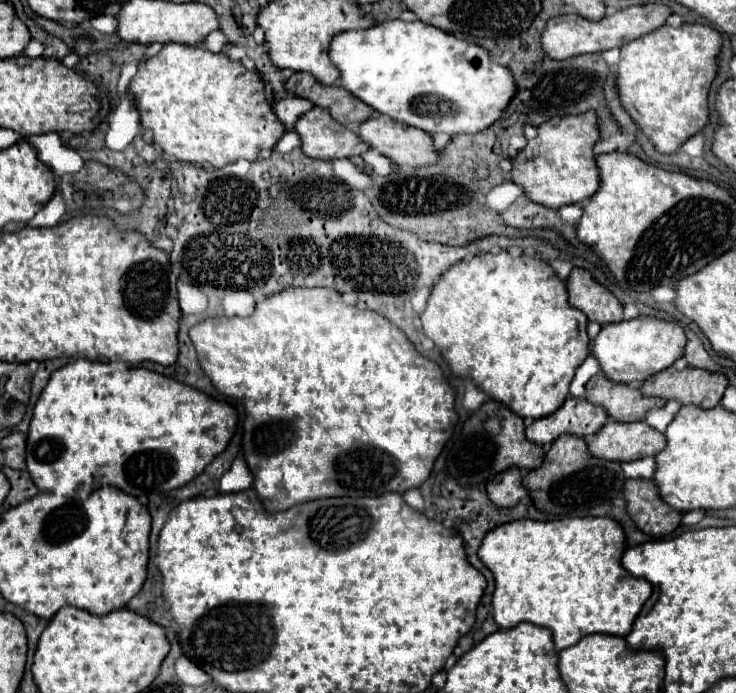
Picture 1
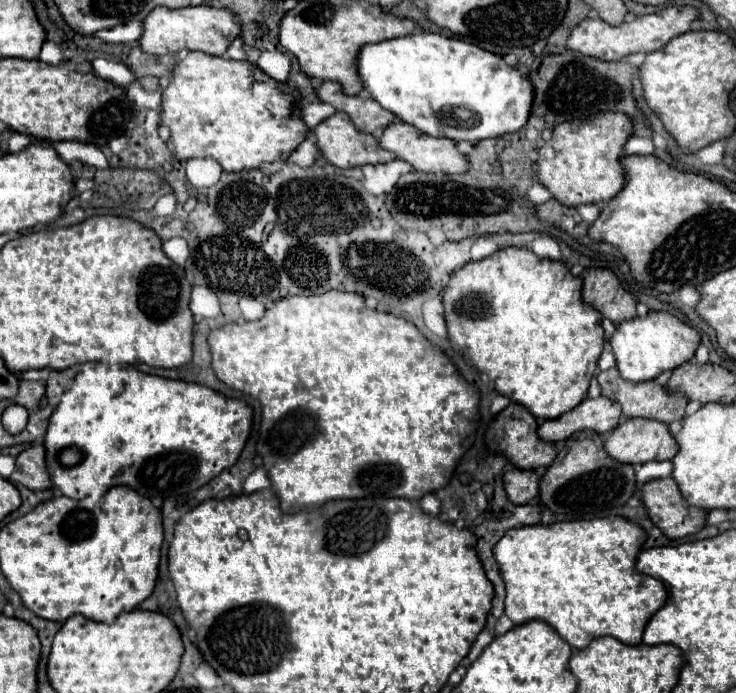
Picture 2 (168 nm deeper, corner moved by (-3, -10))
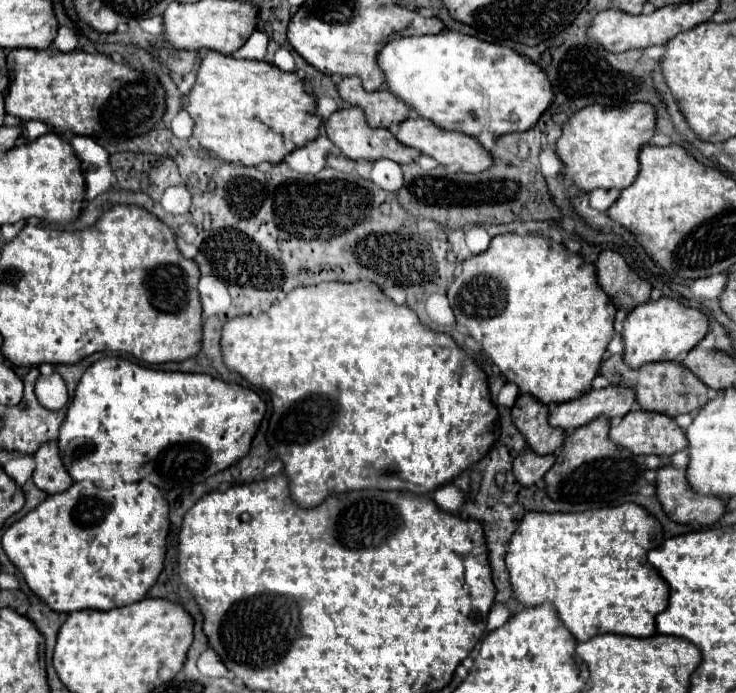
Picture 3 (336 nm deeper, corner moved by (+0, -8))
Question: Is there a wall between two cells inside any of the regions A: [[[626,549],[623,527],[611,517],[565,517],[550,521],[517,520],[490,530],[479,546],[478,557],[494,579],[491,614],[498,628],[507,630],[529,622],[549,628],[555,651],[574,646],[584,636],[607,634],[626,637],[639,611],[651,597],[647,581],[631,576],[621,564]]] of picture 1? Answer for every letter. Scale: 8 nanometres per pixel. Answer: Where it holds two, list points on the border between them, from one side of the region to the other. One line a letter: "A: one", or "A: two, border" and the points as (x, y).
A: one

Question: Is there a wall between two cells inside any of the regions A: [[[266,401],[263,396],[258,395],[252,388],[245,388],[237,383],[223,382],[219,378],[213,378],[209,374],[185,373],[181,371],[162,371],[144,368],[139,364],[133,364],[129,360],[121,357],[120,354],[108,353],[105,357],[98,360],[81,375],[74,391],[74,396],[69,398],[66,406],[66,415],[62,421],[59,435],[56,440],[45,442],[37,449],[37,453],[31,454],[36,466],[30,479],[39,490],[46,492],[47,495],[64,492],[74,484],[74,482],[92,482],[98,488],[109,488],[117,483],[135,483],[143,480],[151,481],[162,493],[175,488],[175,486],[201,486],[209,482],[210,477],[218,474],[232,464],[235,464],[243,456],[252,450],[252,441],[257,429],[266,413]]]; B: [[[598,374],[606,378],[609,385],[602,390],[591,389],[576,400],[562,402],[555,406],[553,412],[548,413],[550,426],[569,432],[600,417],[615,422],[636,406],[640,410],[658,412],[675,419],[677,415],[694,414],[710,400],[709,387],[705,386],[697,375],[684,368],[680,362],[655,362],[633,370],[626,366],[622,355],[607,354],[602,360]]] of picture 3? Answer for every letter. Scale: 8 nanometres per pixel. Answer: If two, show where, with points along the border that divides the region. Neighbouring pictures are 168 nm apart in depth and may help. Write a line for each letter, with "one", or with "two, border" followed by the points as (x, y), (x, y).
A: two, border (57, 441), (58, 456), (65, 471), (74, 481)
B: two, border (609, 385), (625, 385), (629, 387), (634, 393), (637, 405)

